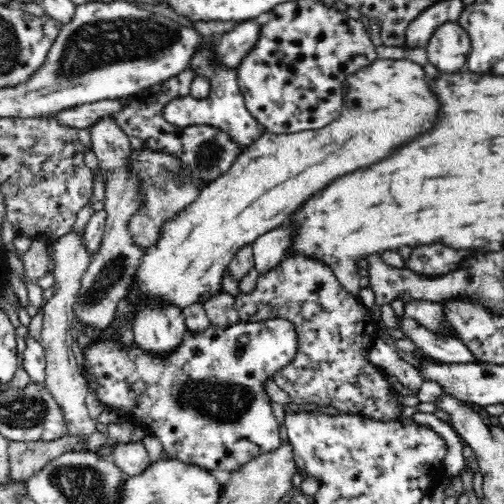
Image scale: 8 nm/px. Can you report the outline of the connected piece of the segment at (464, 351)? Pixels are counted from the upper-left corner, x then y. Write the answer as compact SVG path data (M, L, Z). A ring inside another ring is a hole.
M410 317L400 318L400 327L429 360L446 365L484 364L459 339L427 330Z

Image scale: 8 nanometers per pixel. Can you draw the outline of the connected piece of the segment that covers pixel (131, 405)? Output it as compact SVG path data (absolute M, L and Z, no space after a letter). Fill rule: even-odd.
M283 318L270 319L269 321L238 323L236 326L230 328L219 328L211 324L210 328L202 331L202 334L190 333L190 336L182 342L182 346L170 354L168 358L155 358L149 356L144 350L140 348L132 348L132 350L125 350L120 346L118 339L114 341L105 341L92 343L86 350L85 366L86 372L96 376L96 382L99 382L96 394L98 399L106 406L113 407L119 411L119 416L123 422L129 422L134 426L143 428L145 431L154 433L158 440L162 443L163 452L167 454L168 459L175 459L184 462L186 465L195 465L201 469L211 470L226 470L234 473L241 469L247 463L250 463L253 458L276 450L283 442L280 440L280 422L276 419L271 406L271 399L266 394L262 384L267 379L272 379L276 370L284 369L294 359L298 347L298 338L295 334L295 329L289 320Z

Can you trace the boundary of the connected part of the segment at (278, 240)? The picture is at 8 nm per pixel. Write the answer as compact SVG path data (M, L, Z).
M275 228L251 242L254 268L260 275L272 271L287 257L292 228Z

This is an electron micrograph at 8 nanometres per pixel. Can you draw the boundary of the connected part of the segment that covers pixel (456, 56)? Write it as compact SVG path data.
M457 22L439 26L426 46L427 62L442 72L458 72L471 49L468 33Z

